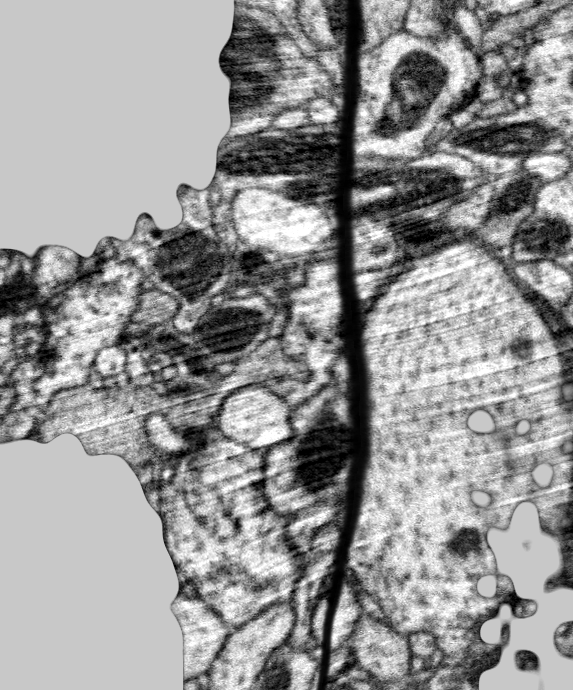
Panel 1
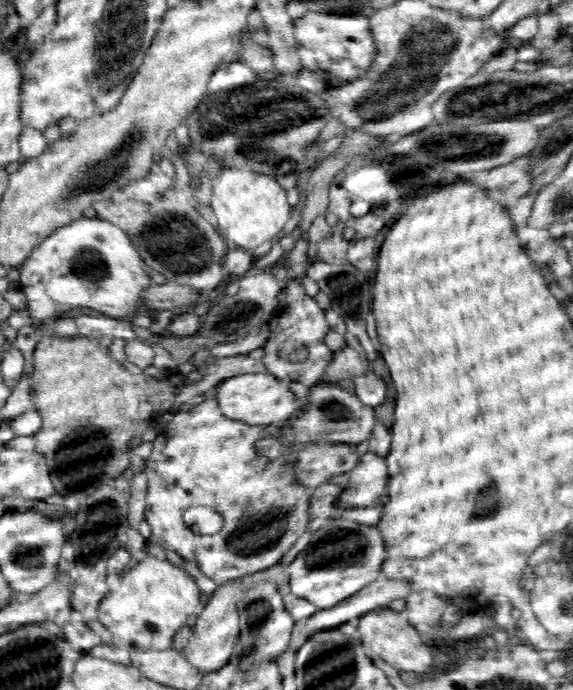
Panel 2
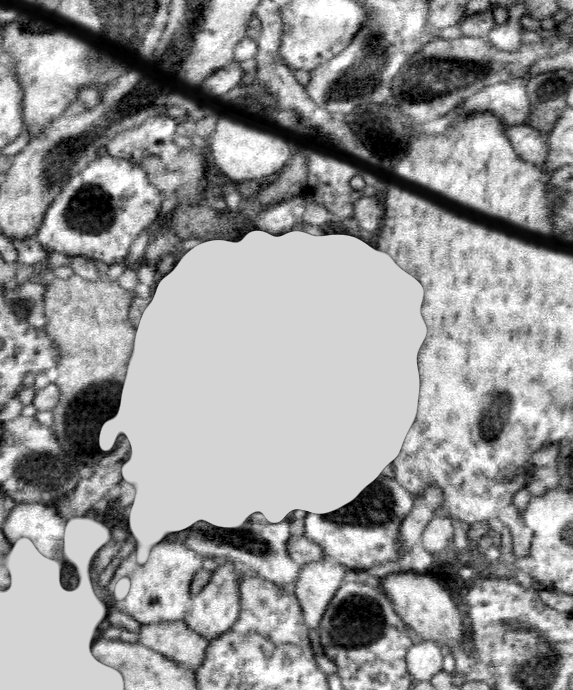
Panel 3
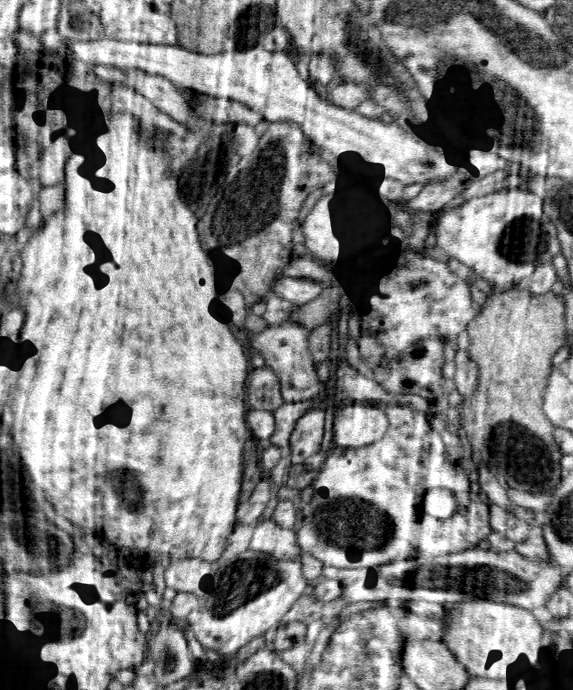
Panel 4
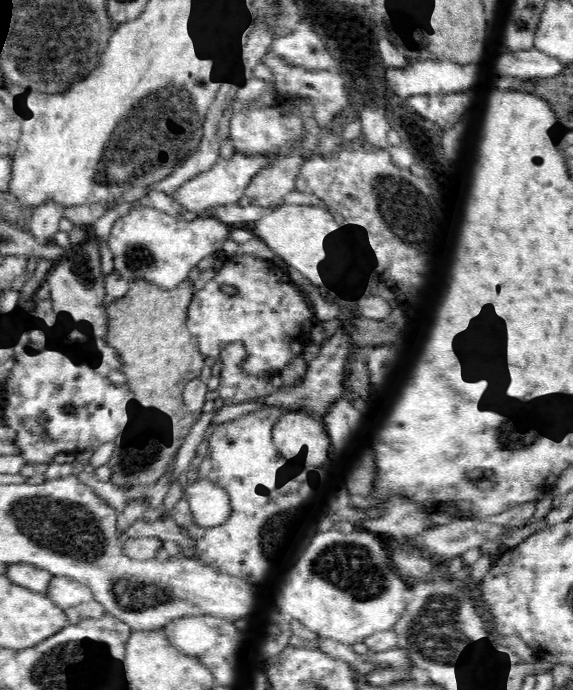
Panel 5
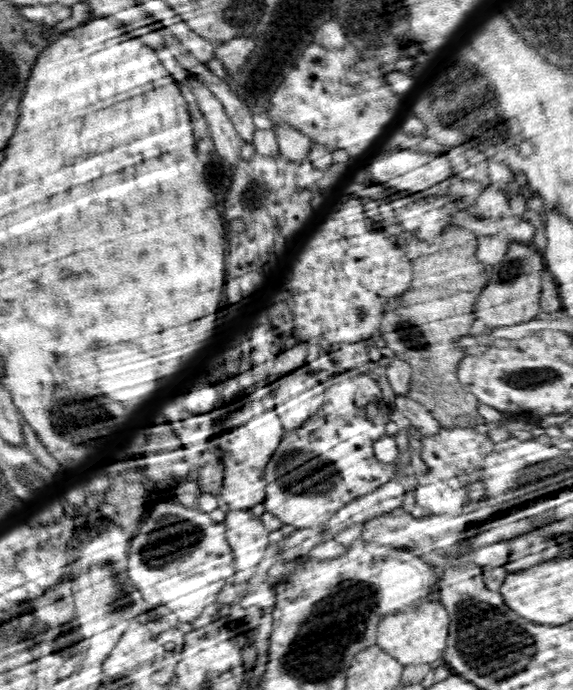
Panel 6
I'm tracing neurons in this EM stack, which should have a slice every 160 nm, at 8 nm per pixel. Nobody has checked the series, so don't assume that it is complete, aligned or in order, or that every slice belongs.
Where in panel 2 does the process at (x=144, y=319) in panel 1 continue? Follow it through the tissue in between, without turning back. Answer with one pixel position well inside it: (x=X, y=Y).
(x=163, y=297)

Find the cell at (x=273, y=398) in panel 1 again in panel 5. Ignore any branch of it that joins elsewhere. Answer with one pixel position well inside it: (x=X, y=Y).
(x=303, y=439)

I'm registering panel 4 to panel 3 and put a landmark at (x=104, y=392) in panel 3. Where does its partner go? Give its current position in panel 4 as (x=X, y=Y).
(x=515, y=444)

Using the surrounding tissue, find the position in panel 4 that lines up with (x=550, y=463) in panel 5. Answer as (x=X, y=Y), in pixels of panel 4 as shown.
(x=86, y=493)

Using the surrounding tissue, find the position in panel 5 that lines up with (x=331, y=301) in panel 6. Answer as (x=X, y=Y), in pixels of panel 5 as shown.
(x=267, y=339)

